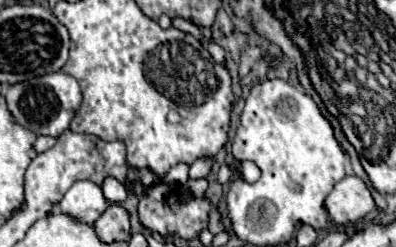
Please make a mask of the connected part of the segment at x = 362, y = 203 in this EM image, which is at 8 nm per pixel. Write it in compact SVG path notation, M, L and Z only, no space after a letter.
M356 175L344 177L340 183L334 185L332 193L324 199L324 211L328 219L336 225L360 221L374 209L376 205L370 195L370 189Z

